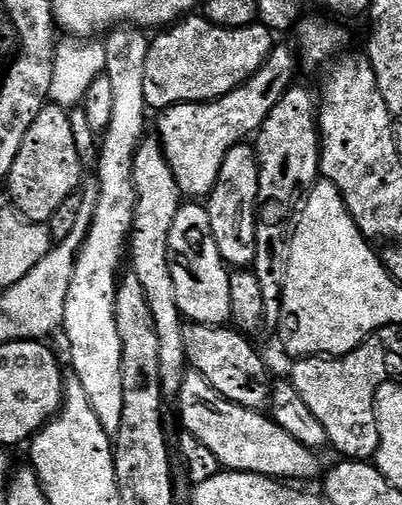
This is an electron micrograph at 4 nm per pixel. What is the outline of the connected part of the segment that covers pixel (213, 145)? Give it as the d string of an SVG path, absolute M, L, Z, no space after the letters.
M275 47L259 72L239 88L201 104L173 104L159 115L162 117L158 120L156 139L168 158L168 166L172 166L172 174L183 197L209 196L216 186L216 178L220 178L220 166L224 166L228 150L249 141L257 133L268 114L272 114L276 102L280 102L295 83L294 71L299 71L299 68L293 47Z

